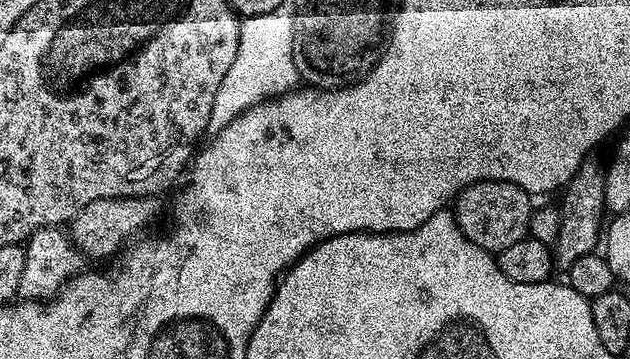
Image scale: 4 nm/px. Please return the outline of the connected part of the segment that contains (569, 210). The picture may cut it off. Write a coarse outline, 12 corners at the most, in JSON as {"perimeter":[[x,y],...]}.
{"perimeter":[[589,157],[559,207],[556,264],[600,246],[609,175]]}

